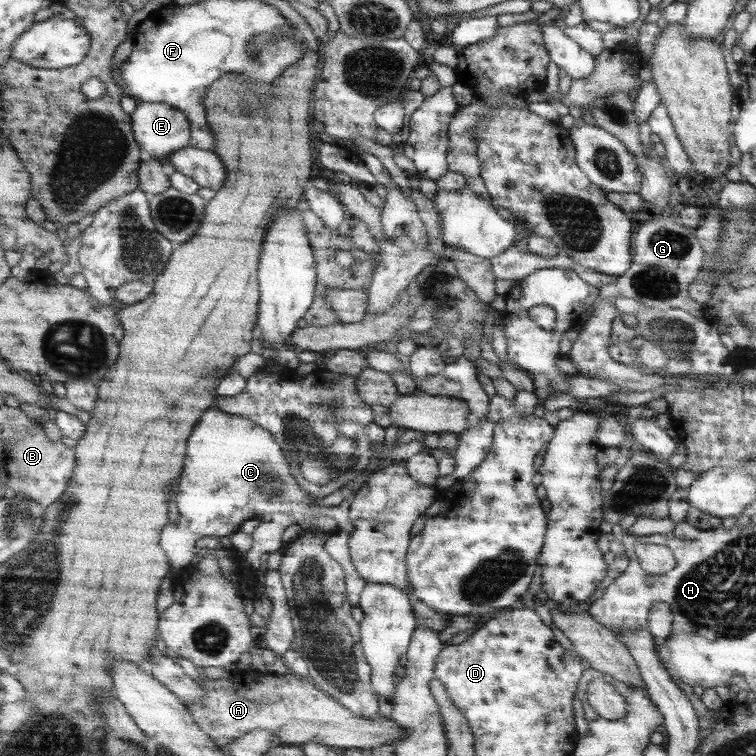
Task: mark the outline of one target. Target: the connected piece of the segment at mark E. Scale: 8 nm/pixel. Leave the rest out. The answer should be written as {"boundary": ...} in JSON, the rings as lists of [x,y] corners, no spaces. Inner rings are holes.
{"boundary":[[[140,102],[132,114],[132,127],[140,148],[143,148],[151,159],[169,157],[177,150],[188,148],[192,142],[192,127],[187,114],[163,102]]]}

